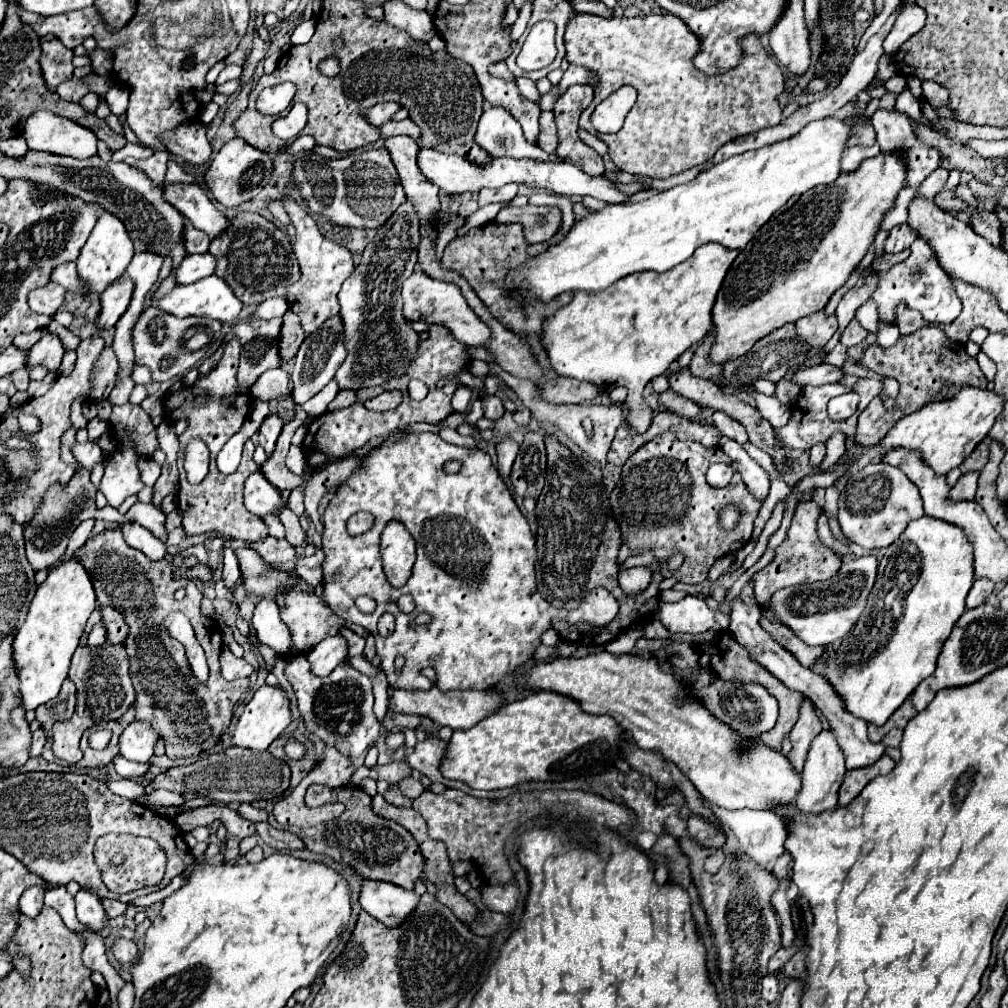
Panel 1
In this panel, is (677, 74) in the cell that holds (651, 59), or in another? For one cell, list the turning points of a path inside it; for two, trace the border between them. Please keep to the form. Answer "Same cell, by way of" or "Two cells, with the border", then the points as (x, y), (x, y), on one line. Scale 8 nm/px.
Same cell, by way of (664, 62)

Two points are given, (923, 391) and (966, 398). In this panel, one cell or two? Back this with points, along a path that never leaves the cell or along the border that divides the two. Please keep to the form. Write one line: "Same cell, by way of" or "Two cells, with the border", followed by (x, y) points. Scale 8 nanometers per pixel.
Two cells, with the border (879, 444), (885, 433), (900, 418), (917, 412), (926, 404), (954, 397), (955, 393), (958, 393), (959, 389), (963, 388), (963, 385), (986, 389)

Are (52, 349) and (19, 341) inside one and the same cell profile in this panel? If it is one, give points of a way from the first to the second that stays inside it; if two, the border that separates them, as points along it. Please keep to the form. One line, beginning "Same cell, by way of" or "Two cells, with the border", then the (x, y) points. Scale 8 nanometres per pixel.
Two cells, with the border (28, 351), (30, 351), (30, 348), (36, 342), (38, 342), (38, 340), (40, 340), (42, 336), (45, 336), (48, 333)

